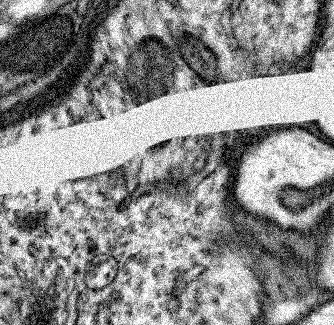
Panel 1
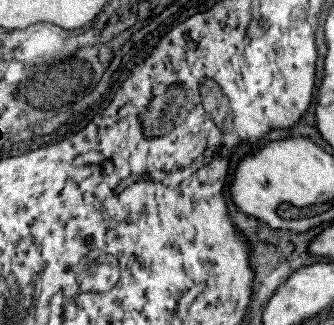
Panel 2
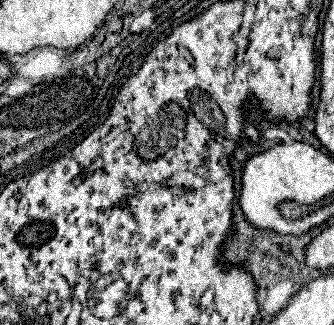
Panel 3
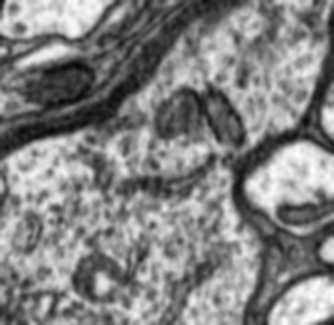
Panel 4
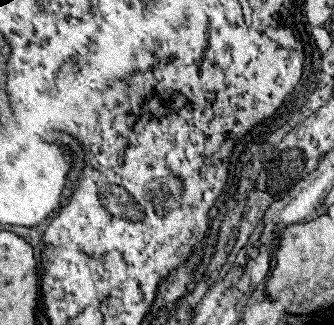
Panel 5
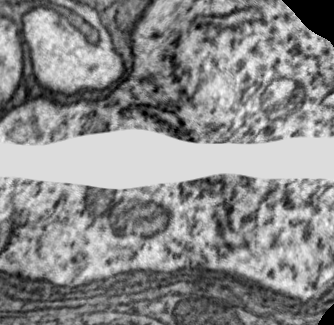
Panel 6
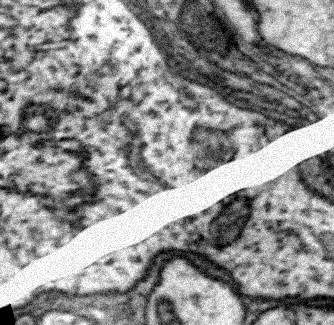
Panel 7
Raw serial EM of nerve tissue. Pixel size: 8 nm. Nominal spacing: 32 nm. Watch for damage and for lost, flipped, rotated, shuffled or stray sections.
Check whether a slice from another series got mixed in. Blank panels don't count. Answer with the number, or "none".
none

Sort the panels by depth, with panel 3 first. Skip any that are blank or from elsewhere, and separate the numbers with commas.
3, 1, 2, 6, 4, 7, 5

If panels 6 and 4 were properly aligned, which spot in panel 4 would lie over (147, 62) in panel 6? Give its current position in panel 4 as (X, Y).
(226, 218)

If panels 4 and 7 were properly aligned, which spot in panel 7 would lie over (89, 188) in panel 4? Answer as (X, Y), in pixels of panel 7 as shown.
(115, 83)

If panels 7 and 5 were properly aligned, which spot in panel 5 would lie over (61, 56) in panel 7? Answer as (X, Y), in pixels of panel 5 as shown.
(237, 28)

